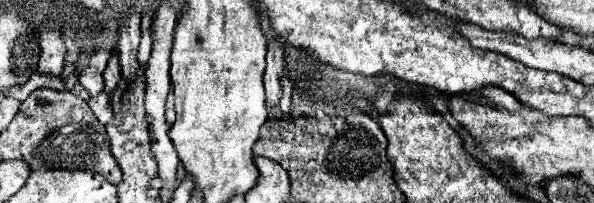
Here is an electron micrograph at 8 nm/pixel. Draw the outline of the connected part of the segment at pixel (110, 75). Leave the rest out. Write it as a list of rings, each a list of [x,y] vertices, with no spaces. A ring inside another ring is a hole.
[[[112,55],[108,61],[108,67],[104,71],[104,91],[106,95],[112,95],[118,89],[122,75],[120,75],[120,63],[118,63],[118,55]]]

